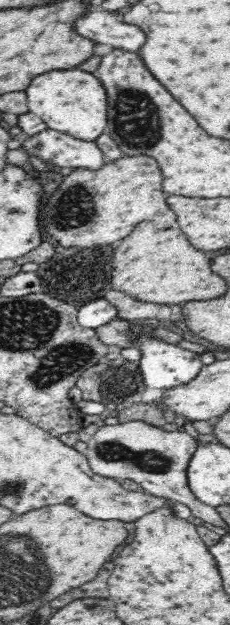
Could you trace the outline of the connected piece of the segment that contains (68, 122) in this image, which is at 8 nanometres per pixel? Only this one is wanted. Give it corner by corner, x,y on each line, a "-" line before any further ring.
77,67
52,70
35,77
25,92
29,112
44,120
46,127
90,142
95,142
105,132
108,96
101,81
92,73

